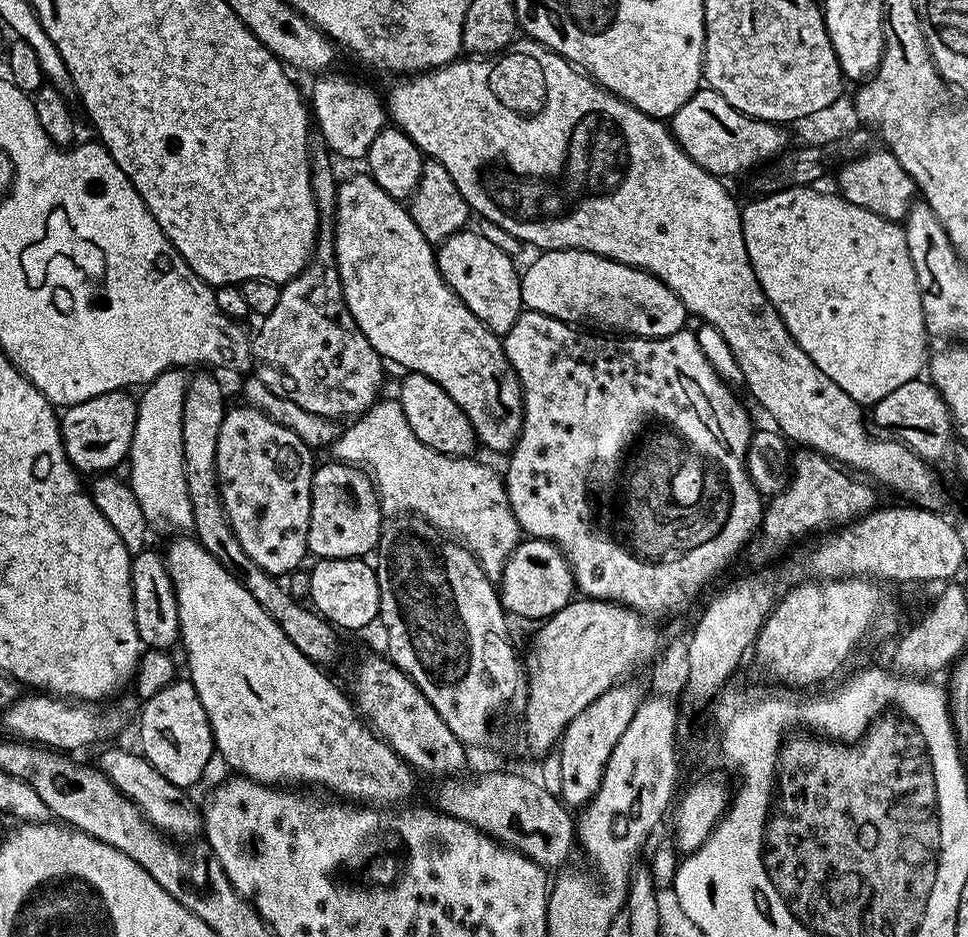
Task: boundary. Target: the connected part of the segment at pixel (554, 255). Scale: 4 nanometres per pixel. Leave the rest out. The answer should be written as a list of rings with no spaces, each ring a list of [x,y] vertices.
[[[554,248],[541,251],[537,256],[540,257],[528,269],[523,269],[520,278],[522,305],[529,312],[541,312],[559,320],[566,320],[573,326],[601,324],[604,327],[601,329],[611,330],[616,334],[649,338],[669,336],[679,332],[685,327],[684,319],[689,319],[690,313],[684,303],[657,276],[652,276],[640,268],[587,252],[581,248]]]

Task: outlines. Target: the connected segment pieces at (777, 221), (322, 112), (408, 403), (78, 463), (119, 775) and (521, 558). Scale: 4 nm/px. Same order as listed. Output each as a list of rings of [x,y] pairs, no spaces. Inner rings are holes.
[[[797,186],[794,188],[782,188],[774,192],[761,195],[760,200],[753,204],[744,204],[742,208],[742,230],[748,257],[752,263],[754,274],[758,278],[760,288],[770,298],[770,302],[778,310],[782,322],[790,330],[792,337],[810,354],[810,358],[826,374],[826,378],[834,378],[854,402],[861,406],[877,404],[886,394],[898,390],[898,386],[906,386],[906,382],[917,379],[926,368],[926,352],[924,356],[924,340],[926,341],[926,329],[924,326],[924,307],[918,290],[918,282],[914,274],[914,266],[910,262],[910,250],[906,246],[906,234],[903,227],[897,221],[888,220],[878,214],[871,213],[862,206],[856,206],[847,201],[841,194],[831,196],[828,192],[819,192],[816,186]]]
[[[325,75],[312,88],[310,96],[310,112],[314,117],[318,135],[328,143],[329,153],[339,150],[348,160],[363,161],[370,150],[370,142],[378,138],[378,134],[386,126],[386,108],[368,88],[347,80],[344,76]]]
[[[408,372],[405,377],[400,384],[398,399],[405,411],[406,422],[410,424],[414,434],[418,434],[418,438],[426,442],[426,446],[442,454],[471,457],[475,453],[472,451],[478,448],[476,431],[470,418],[466,418],[466,414],[458,406],[458,402],[454,402],[454,398],[450,398],[450,394],[446,394],[446,390],[438,386],[438,382],[422,374]]]
[[[124,390],[107,392],[63,409],[59,417],[60,437],[64,443],[64,453],[77,473],[108,474],[127,461],[134,438],[137,405],[137,401],[128,396],[131,395]]]
[[[110,748],[103,752],[98,766],[118,786],[123,796],[128,796],[140,807],[151,824],[159,828],[169,837],[197,836],[202,832],[202,812],[199,807],[192,805],[189,793],[185,789],[172,785],[158,772],[154,766],[150,766],[147,759],[137,751],[128,752],[122,748]]]
[[[524,538],[506,562],[498,581],[498,591],[505,609],[513,617],[525,616],[528,620],[543,622],[572,601],[577,586],[568,559],[558,545],[549,540]]]

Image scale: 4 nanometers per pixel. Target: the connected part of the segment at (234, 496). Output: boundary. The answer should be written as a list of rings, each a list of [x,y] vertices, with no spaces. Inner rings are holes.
[[[241,406],[241,408],[229,407],[225,411],[222,430],[218,434],[218,450],[216,451],[216,479],[220,482],[222,502],[226,506],[226,514],[232,523],[234,534],[238,538],[238,542],[242,542],[242,550],[246,550],[246,554],[250,554],[252,561],[258,566],[262,566],[262,570],[266,570],[271,576],[277,578],[284,578],[287,572],[294,571],[303,562],[304,556],[309,555],[308,527],[310,526],[310,510],[312,509],[312,473],[314,471],[312,456],[314,456],[313,449],[304,444],[302,438],[298,438],[298,434],[294,434],[294,430],[274,422],[274,418],[262,414],[257,408],[247,406]]]

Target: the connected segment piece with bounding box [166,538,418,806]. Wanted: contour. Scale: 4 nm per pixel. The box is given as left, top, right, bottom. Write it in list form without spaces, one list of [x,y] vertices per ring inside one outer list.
[[[176,538],[176,541],[169,546],[168,552],[166,551],[166,563],[178,602],[179,643],[184,644],[184,656],[188,659],[186,676],[187,679],[191,680],[194,690],[202,702],[202,710],[206,710],[206,718],[212,727],[212,741],[216,743],[219,759],[221,756],[239,775],[247,776],[249,779],[257,780],[260,783],[312,782],[314,784],[311,785],[319,786],[337,797],[351,798],[356,802],[367,802],[372,806],[396,806],[401,802],[411,801],[408,799],[411,798],[412,791],[416,788],[417,773],[365,723],[357,711],[356,705],[350,699],[349,693],[347,691],[344,693],[324,673],[327,671],[321,665],[316,664],[310,658],[306,658],[302,654],[302,650],[298,650],[298,646],[294,646],[294,642],[290,642],[290,638],[286,638],[282,626],[278,626],[278,622],[274,622],[274,618],[270,618],[270,614],[266,614],[266,610],[262,610],[262,606],[258,606],[254,594],[250,594],[250,590],[246,590],[246,586],[242,586],[242,582],[238,582],[238,578],[234,578],[234,574],[230,574],[230,570],[226,570],[226,566],[222,566],[222,562],[218,562],[218,558],[214,558],[214,554],[206,551],[200,545],[199,540],[195,538],[184,539],[188,538]]]

